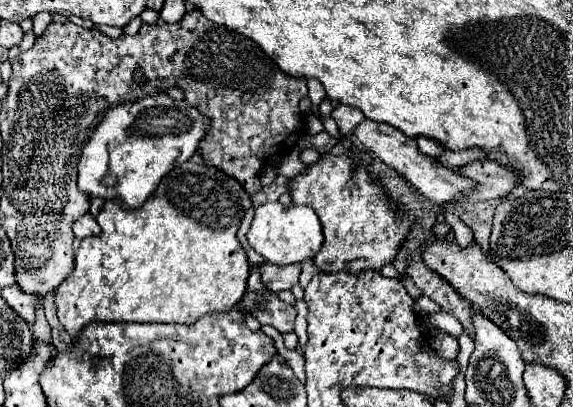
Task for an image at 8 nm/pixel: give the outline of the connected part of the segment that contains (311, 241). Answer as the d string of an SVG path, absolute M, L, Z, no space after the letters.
M267 202L255 210L253 226L247 234L249 244L253 250L263 256L265 262L287 266L287 264L301 264L307 258L313 258L323 244L321 222L311 206L283 206L279 202Z

